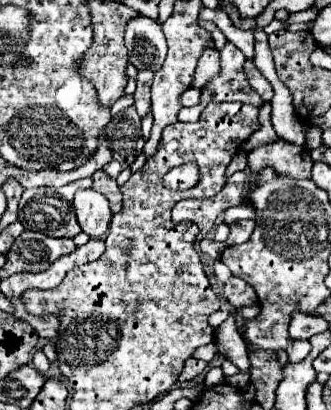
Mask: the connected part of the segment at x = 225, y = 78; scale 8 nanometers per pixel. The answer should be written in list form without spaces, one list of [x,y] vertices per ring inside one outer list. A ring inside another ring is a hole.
[[[226,43],[226,47],[220,51],[220,73],[216,75],[216,79],[212,79],[212,83],[206,83],[202,87],[200,103],[196,107],[182,107],[178,119],[196,121],[210,101],[240,101],[258,107],[260,95],[252,91],[244,77],[244,61],[243,53],[232,43]]]

